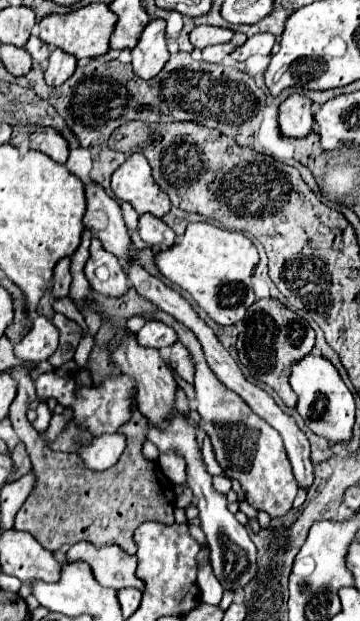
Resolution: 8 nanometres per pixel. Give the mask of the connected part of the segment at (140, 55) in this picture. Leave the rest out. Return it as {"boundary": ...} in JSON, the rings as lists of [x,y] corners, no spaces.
{"boundary":[[[165,19],[149,21],[131,55],[133,71],[141,79],[153,79],[163,69],[169,59],[169,51],[165,45]]]}

